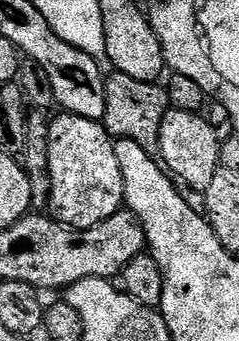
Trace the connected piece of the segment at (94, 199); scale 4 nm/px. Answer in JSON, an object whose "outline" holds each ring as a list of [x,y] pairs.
{"outline":[[[68,112],[58,113],[58,118],[55,117],[49,123],[49,176],[50,176],[50,190],[47,193],[47,199],[53,205],[52,213],[56,215],[60,221],[66,224],[72,224],[78,228],[86,226],[98,226],[105,218],[115,216],[115,212],[119,212],[125,206],[125,181],[123,180],[123,172],[119,166],[119,156],[117,155],[117,148],[114,139],[111,137],[108,130],[96,118],[84,118],[78,114],[70,114]]]}

